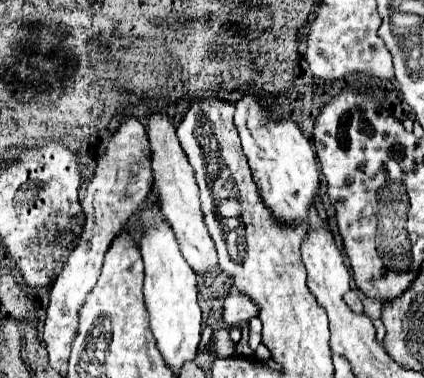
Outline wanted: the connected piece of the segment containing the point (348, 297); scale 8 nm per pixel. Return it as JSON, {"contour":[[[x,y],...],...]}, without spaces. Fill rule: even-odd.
{"contour":[[[350,290],[344,296],[344,300],[352,311],[358,314],[363,314],[363,304],[361,296],[355,290]]]}

